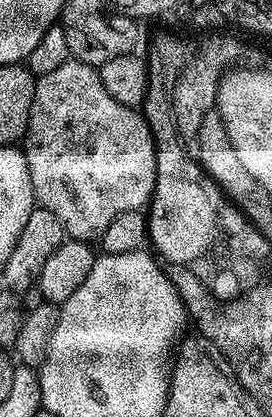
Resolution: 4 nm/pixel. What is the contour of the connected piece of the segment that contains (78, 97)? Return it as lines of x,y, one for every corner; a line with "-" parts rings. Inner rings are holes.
72,60
61,64
61,68
56,68
53,72
38,75
33,92
33,104
29,112
27,132
21,139
21,149
25,160
29,164
29,180
33,184
36,203
42,209
53,212
53,216
57,216
57,220
61,220
64,235
77,242
98,243
102,239
105,228
109,228
109,224
113,224
113,220
117,220
117,216
121,216
121,212
143,210
150,203
151,196
155,192
157,160
155,159
155,141
151,135
149,124
136,107
117,104
117,100
113,100
113,96
109,96
109,92
105,92
105,84
101,84
98,69
84,62

